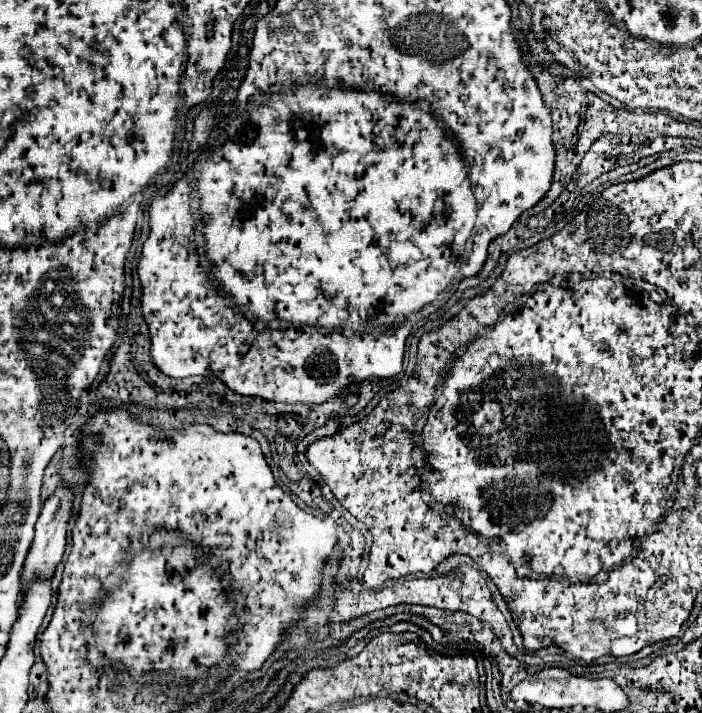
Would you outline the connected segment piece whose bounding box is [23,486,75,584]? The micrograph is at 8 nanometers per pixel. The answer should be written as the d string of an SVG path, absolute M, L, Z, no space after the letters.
M57 486L57 490L45 500L39 520L35 524L35 538L33 544L29 548L27 560L25 560L25 568L23 568L23 584L29 580L37 580L37 578L49 578L57 564L63 558L65 552L65 544L67 544L67 526L71 520L71 512L73 512L73 486Z

